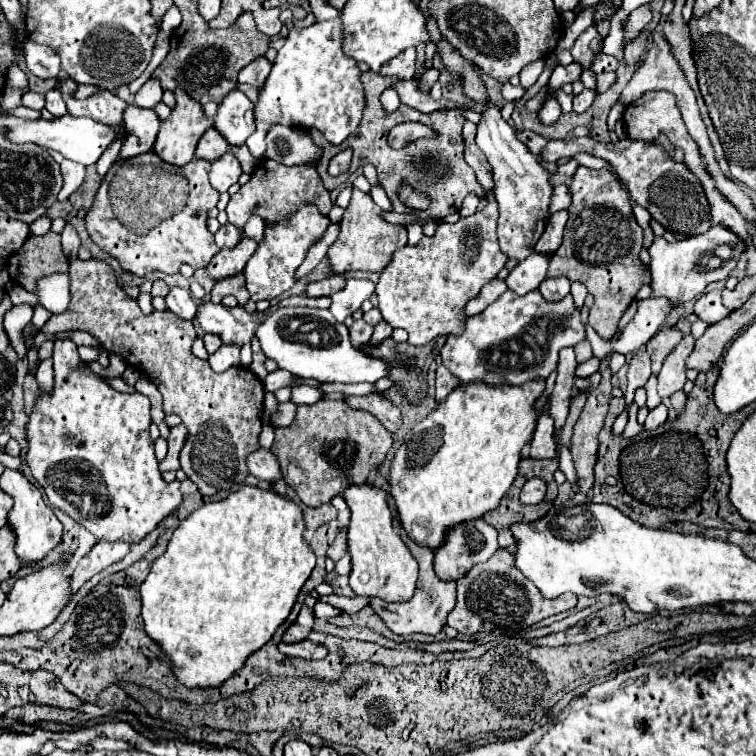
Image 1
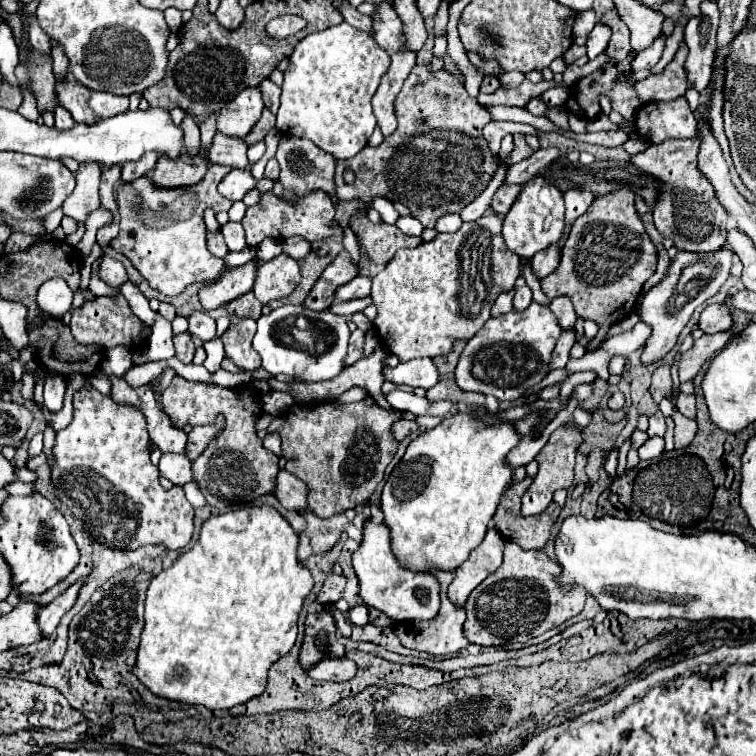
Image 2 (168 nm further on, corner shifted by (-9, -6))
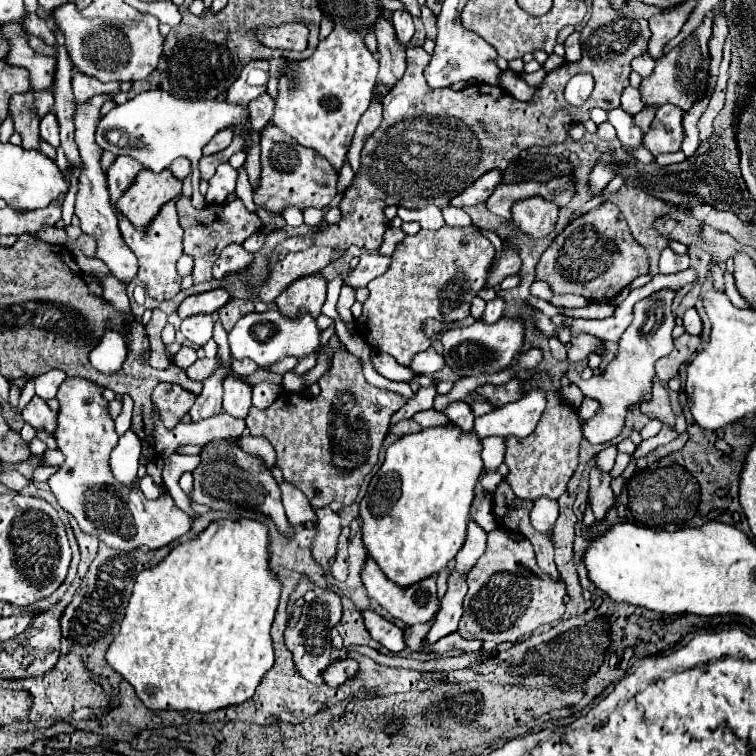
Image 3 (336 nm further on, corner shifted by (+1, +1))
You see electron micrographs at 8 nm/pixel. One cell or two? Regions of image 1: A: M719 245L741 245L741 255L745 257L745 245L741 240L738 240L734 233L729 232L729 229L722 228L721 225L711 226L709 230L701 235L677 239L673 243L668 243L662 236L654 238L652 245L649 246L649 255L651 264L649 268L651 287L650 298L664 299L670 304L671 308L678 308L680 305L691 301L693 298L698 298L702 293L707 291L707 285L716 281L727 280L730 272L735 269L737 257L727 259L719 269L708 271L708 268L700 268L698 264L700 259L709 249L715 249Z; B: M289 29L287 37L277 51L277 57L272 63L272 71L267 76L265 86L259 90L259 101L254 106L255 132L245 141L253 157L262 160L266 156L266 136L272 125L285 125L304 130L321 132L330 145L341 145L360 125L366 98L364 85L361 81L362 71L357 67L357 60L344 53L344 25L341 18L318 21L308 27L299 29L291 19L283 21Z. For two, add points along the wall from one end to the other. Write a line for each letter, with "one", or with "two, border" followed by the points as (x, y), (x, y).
A: one
B: one

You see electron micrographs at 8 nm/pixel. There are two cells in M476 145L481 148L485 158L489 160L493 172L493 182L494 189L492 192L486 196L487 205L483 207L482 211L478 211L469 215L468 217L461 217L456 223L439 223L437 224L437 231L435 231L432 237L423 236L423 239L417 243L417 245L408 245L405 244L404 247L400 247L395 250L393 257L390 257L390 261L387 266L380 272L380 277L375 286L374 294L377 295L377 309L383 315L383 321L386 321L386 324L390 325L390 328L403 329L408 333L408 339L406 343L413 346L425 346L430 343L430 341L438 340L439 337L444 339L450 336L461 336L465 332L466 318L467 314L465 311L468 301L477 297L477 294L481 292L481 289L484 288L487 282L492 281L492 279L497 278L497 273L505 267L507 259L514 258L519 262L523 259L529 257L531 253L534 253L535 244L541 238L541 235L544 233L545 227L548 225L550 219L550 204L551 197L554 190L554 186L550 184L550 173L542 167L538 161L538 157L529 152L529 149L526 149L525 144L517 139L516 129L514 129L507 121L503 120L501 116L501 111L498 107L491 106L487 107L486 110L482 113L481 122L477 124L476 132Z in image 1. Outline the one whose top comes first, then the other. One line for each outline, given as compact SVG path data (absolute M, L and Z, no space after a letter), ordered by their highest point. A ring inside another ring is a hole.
M487 107L482 113L481 122L477 124L476 145L481 148L485 158L489 160L493 172L494 197L498 205L497 236L498 245L509 258L519 262L534 253L535 244L544 233L550 219L550 204L554 186L550 184L550 173L542 167L538 157L526 149L525 144L517 139L516 129L503 120L498 107Z
M490 192L487 205L468 217L461 217L456 223L439 223L432 237L423 236L417 245L405 244L395 250L387 266L380 272L375 286L377 309L383 315L383 321L390 328L403 329L408 333L406 343L413 346L425 346L430 341L444 339L450 336L461 336L465 332L467 314L465 311L468 301L477 297L487 282L497 278L497 273L505 267L509 256L501 251L498 245L497 218L498 205L494 193Z

